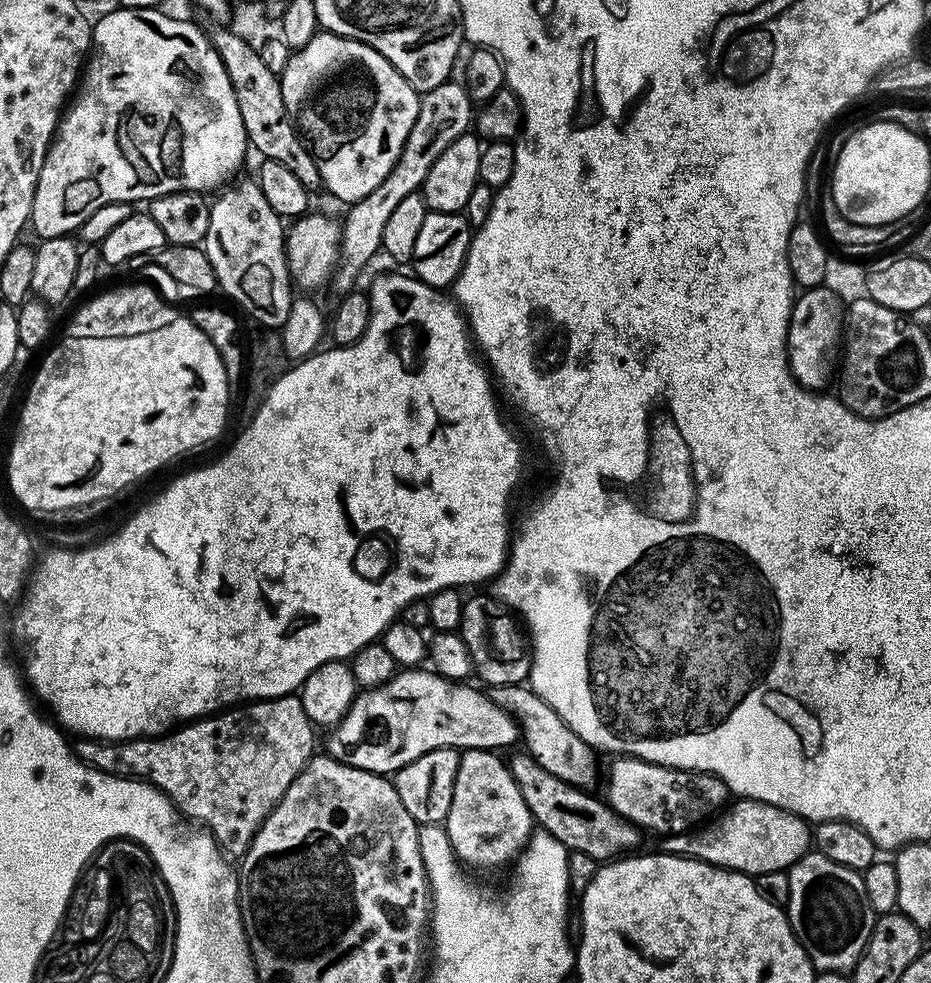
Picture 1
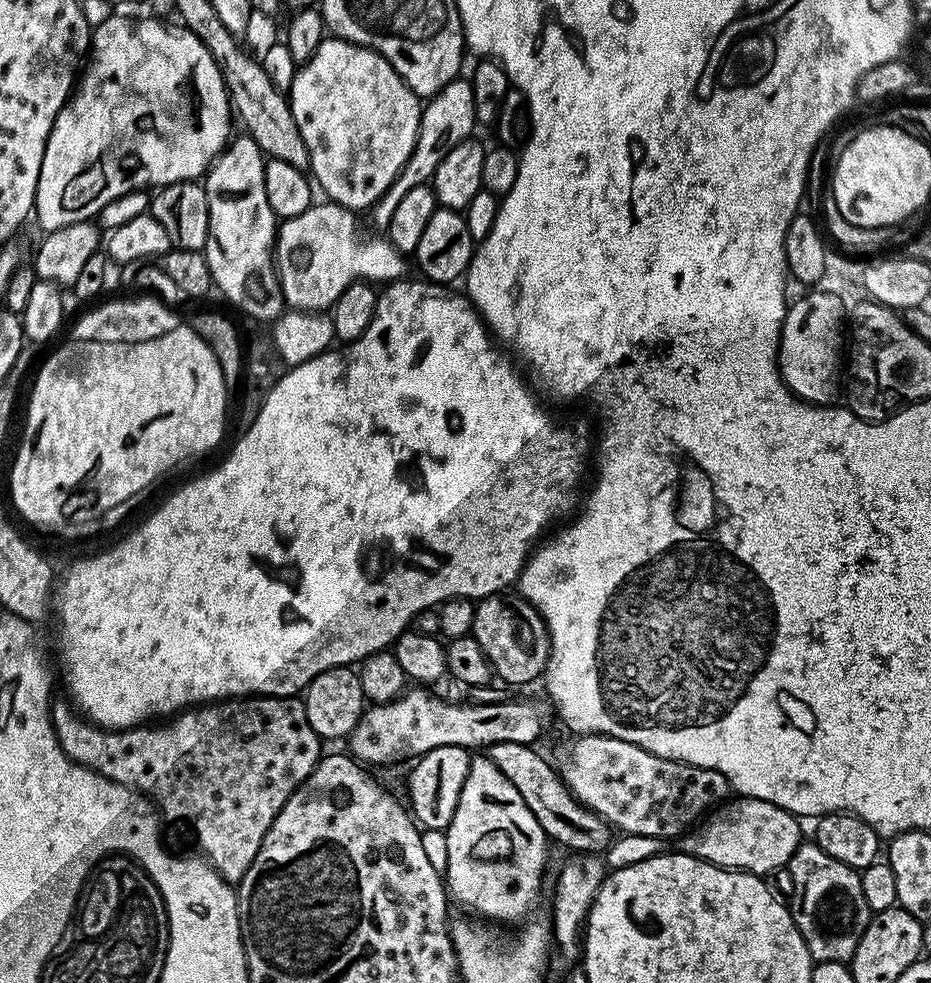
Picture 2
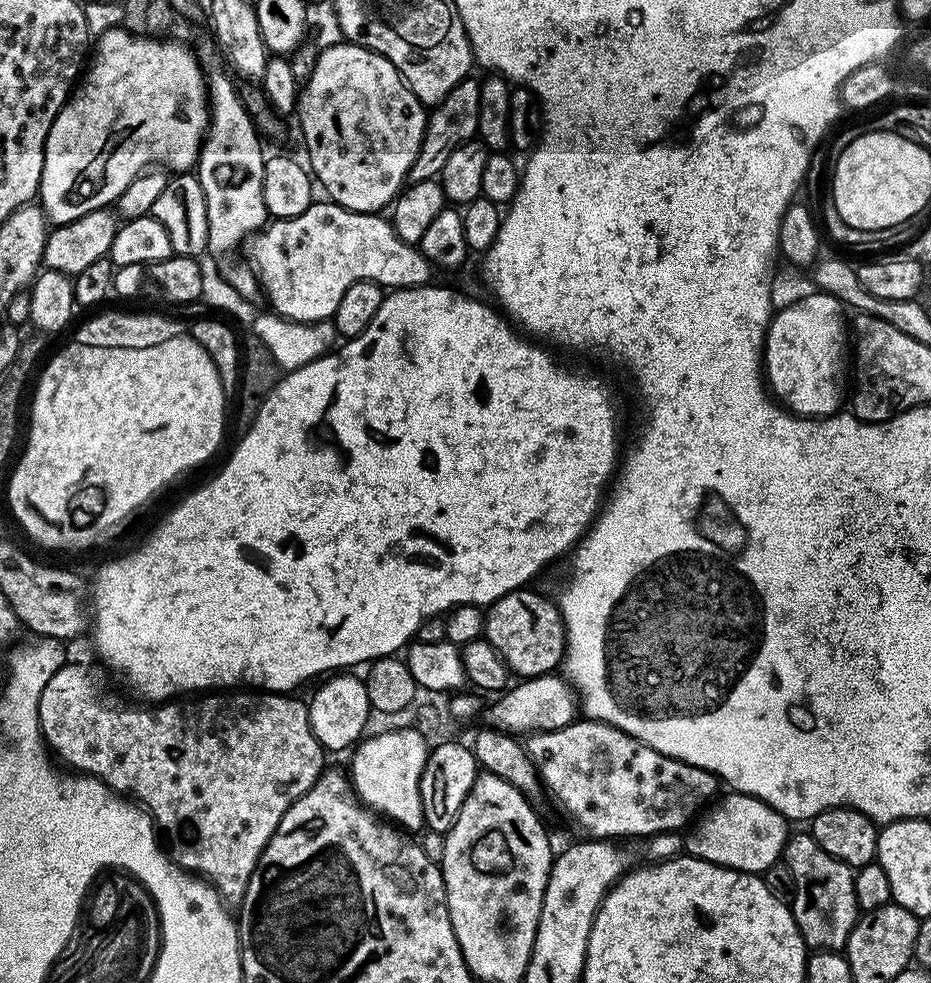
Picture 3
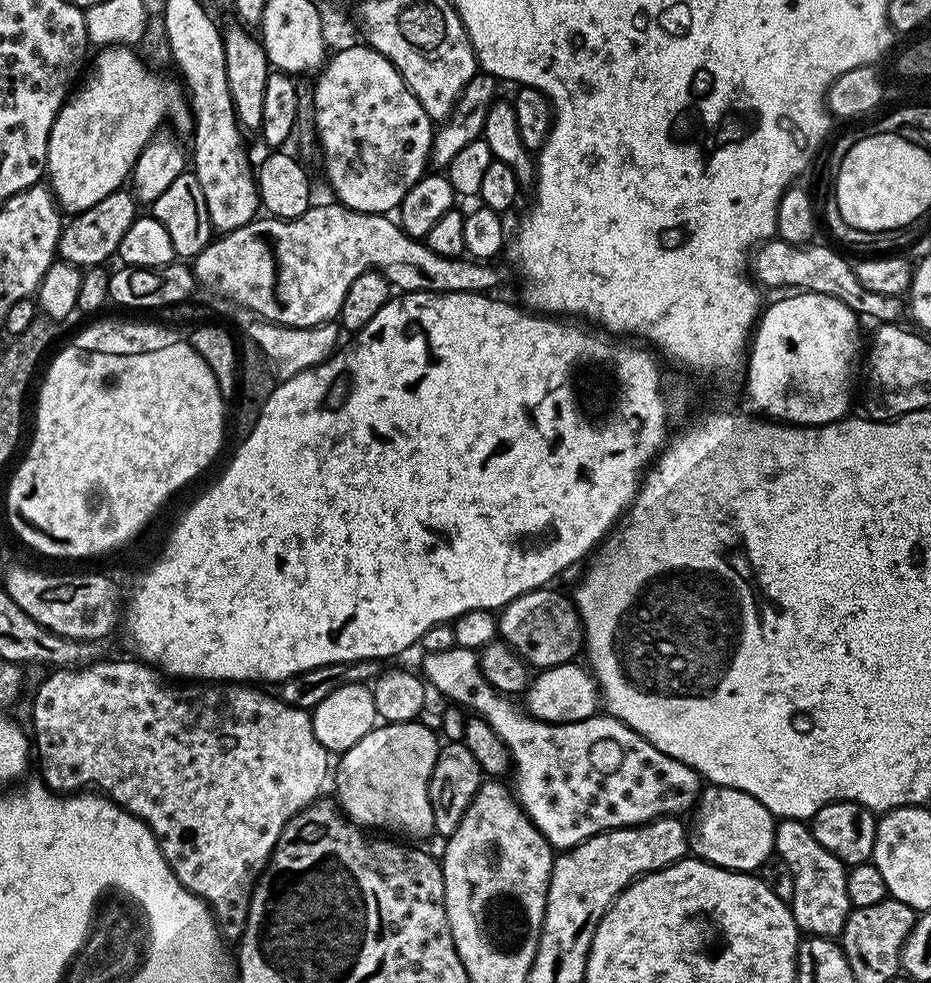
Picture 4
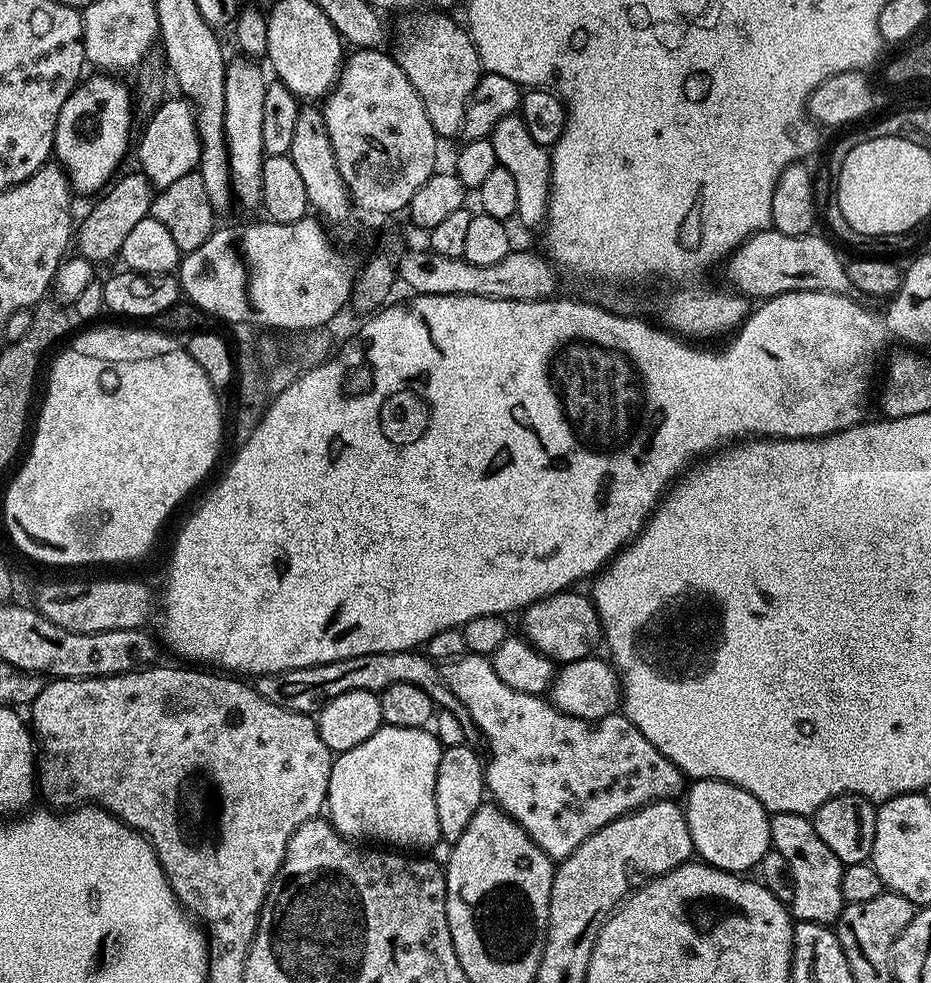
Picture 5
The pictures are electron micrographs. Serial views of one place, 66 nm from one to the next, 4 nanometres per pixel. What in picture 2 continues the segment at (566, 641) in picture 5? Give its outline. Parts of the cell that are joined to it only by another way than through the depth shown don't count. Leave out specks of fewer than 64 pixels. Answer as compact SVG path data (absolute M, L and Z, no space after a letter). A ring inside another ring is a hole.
M519 594L485 596L475 601L474 626L470 635L476 639L478 646L482 646L482 652L490 662L493 673L500 676L505 685L528 684L531 680L539 681L544 675L544 669L548 667L548 655L552 649L552 637L548 635L548 628L544 625L544 619L539 610L529 600Z

